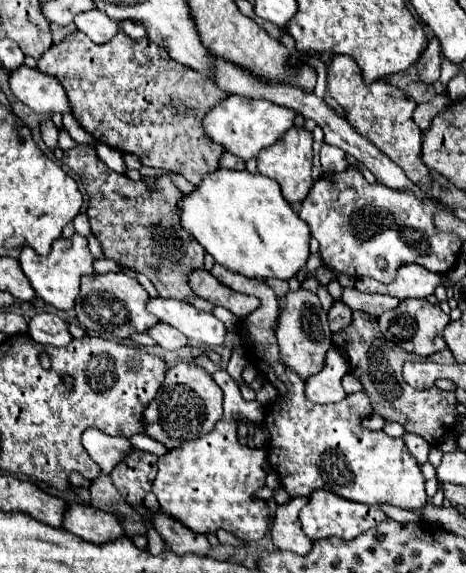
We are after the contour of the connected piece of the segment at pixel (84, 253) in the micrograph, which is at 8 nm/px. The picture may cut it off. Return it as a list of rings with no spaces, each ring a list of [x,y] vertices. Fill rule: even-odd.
[[[73,235],[69,239],[61,237],[59,241],[53,243],[53,249],[47,257],[35,255],[35,251],[31,251],[31,247],[23,249],[19,255],[19,263],[23,273],[27,275],[27,279],[31,281],[35,293],[47,301],[49,305],[57,307],[57,309],[73,309],[75,307],[75,299],[79,297],[79,287],[81,287],[81,277],[85,275],[97,275],[93,269],[93,261],[95,257],[91,255],[89,247],[87,247],[87,239],[81,235]]]

